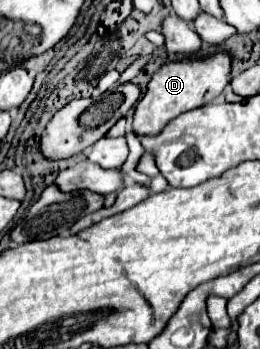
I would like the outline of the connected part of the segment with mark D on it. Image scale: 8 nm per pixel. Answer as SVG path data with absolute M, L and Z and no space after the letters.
M223 50L209 54L205 58L185 58L185 60L163 64L151 76L147 84L147 92L135 108L135 120L133 120L135 134L155 136L175 116L213 102L223 92L223 88L231 82L231 60L233 60L231 54Z

